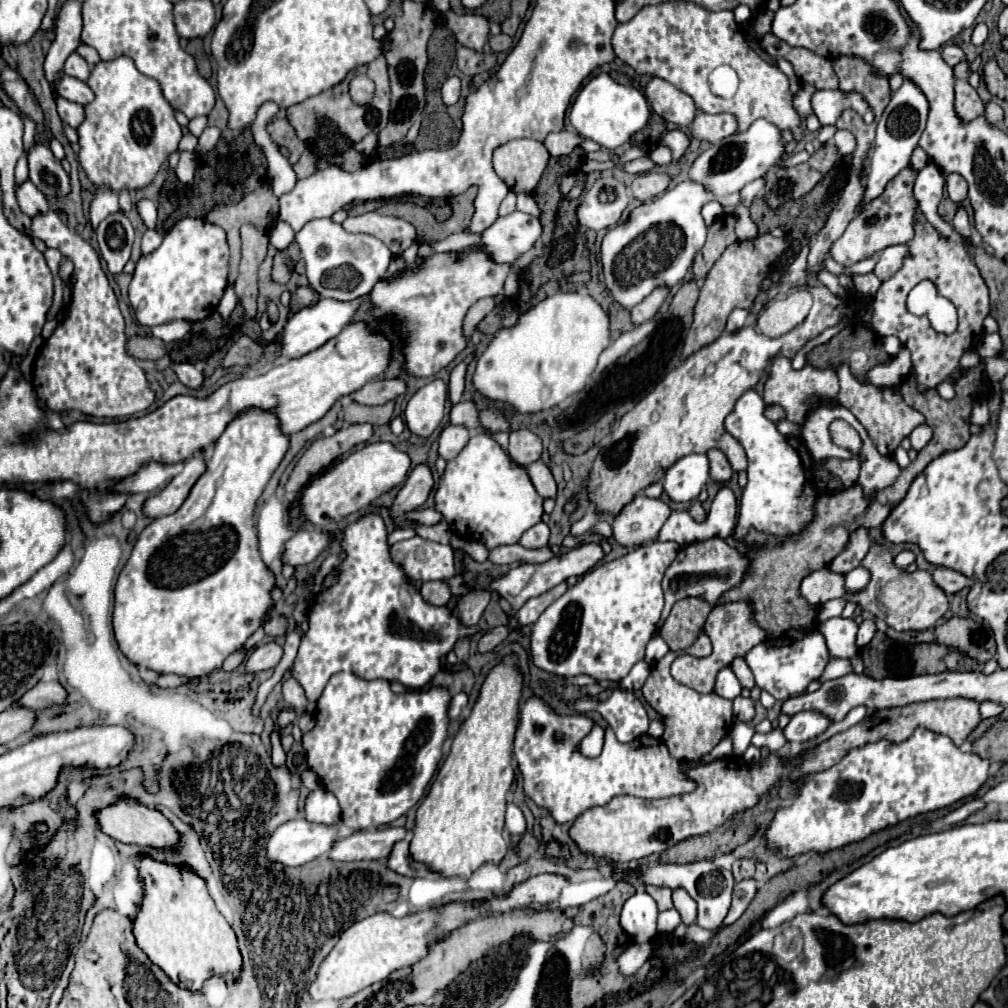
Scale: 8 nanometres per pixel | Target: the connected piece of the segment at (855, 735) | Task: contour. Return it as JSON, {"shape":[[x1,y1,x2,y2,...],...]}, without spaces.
{"shape":[[954,698,954,700,928,700,928,702,918,702,918,704,910,704,910,706,902,706,902,708,888,708,888,710,878,710,874,714,870,714,870,718,866,722,860,722,856,726,852,726,850,730,832,736,830,740,826,740,824,744,820,744,816,748,816,754,806,754,802,760,790,762,794,766,792,776,800,776,800,774,810,774,810,772,820,772,826,770,830,766,834,766,848,750,862,746,866,742,872,740,880,740,880,738,888,738,890,742,902,742,906,740,916,726,940,732,950,736,950,740,956,746,962,746,962,742,970,736,970,732,980,724,980,712,978,712,978,704,974,700,966,700,966,698]]}

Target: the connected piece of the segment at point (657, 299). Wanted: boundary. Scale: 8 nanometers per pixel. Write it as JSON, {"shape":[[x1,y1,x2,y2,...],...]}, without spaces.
{"shape":[[658,288,658,290,654,290,648,298,644,298,640,304,636,304,636,306,630,310,630,314,632,314,632,324,634,324,634,326,640,326,640,324,644,324,648,318,652,318,652,316,658,312,658,308,662,306,662,302,666,300,666,296,668,296,668,288]]}

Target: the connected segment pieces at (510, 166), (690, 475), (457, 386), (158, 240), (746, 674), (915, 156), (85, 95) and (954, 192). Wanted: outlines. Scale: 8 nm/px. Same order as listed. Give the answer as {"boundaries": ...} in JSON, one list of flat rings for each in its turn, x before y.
{"boundaries":[[[510,140,494,150,494,170,512,192,532,192,548,158,546,146,538,140]],[[688,454,670,466,662,478,664,492,672,502,694,502,708,480,706,454]],[[469,354,458,366,454,366,452,374,450,374,450,402,452,406,456,406,462,400,462,392,464,392,464,376,469,363,475,358,474,354]],[[146,230,142,238,142,254,150,254,162,244,162,236,156,230]],[[736,658,732,664,732,670,736,674,736,678,740,680,740,684,744,688,752,688,754,686,754,680,752,680,752,670,748,668,748,664,744,664,744,658]],[[916,148,916,150,912,152,912,158,910,158,910,168,916,170,916,172,920,172,926,164,928,164,928,156,926,156,926,152,924,152,922,148]],[[62,76,60,84,58,84,58,94,70,102,78,102,78,104,88,104,94,94,92,90,82,82,82,80,76,80,72,76]],[[950,174,948,176,948,194,958,204,968,196,968,184,960,174]]]}

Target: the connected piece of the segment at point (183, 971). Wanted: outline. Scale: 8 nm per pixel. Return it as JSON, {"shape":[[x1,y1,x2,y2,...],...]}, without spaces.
{"shape":[[150,856,140,858,138,876,142,880,142,902,132,920,138,946,160,966,172,982,188,990,200,990,202,982,214,972,238,974,242,956,236,946,236,934,210,898,204,880,190,866,158,862]]}

